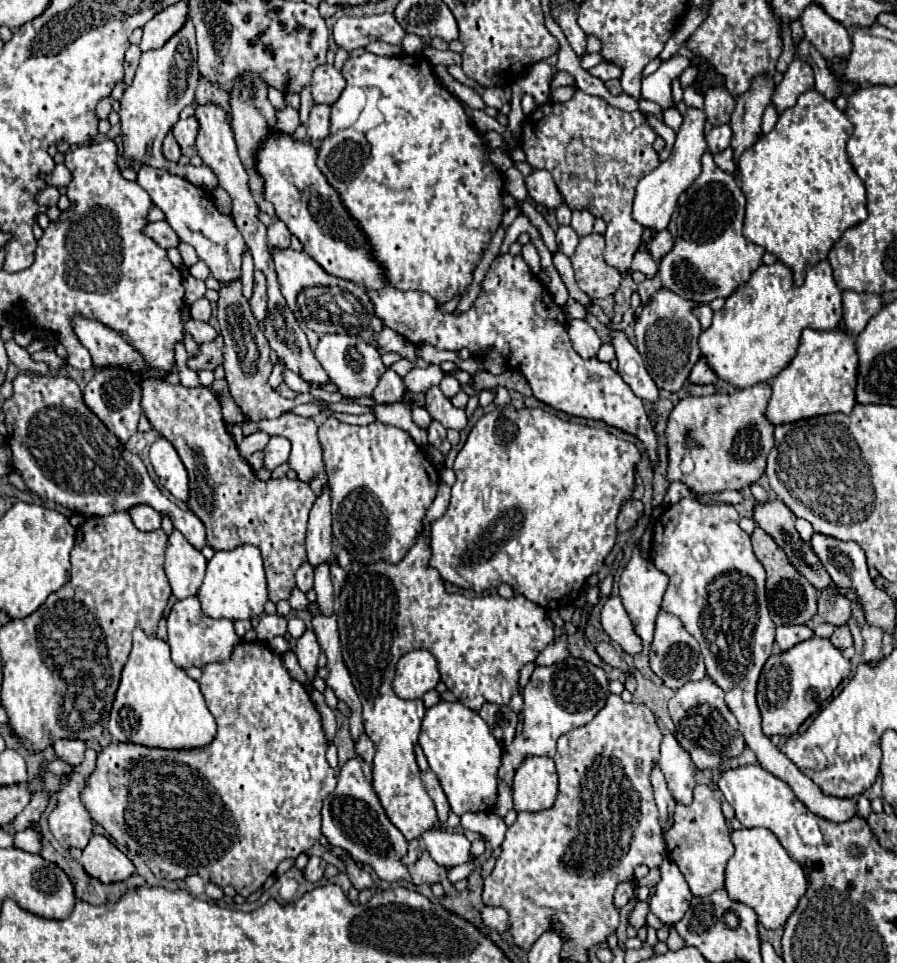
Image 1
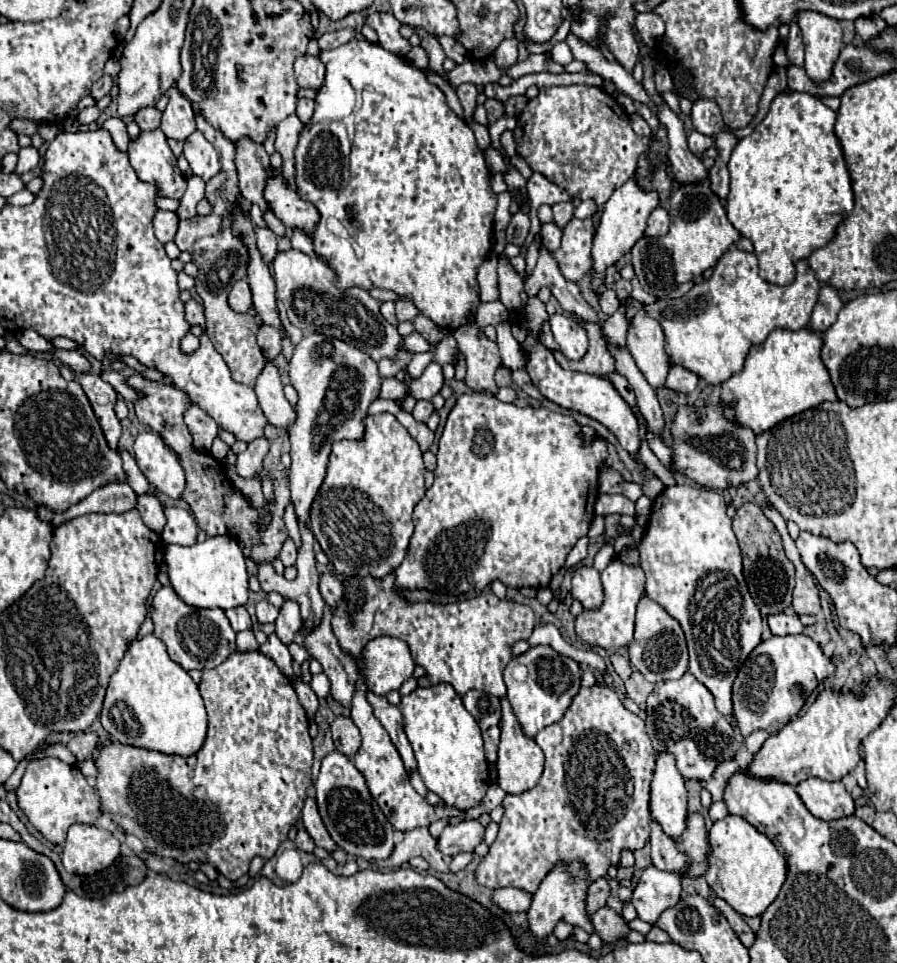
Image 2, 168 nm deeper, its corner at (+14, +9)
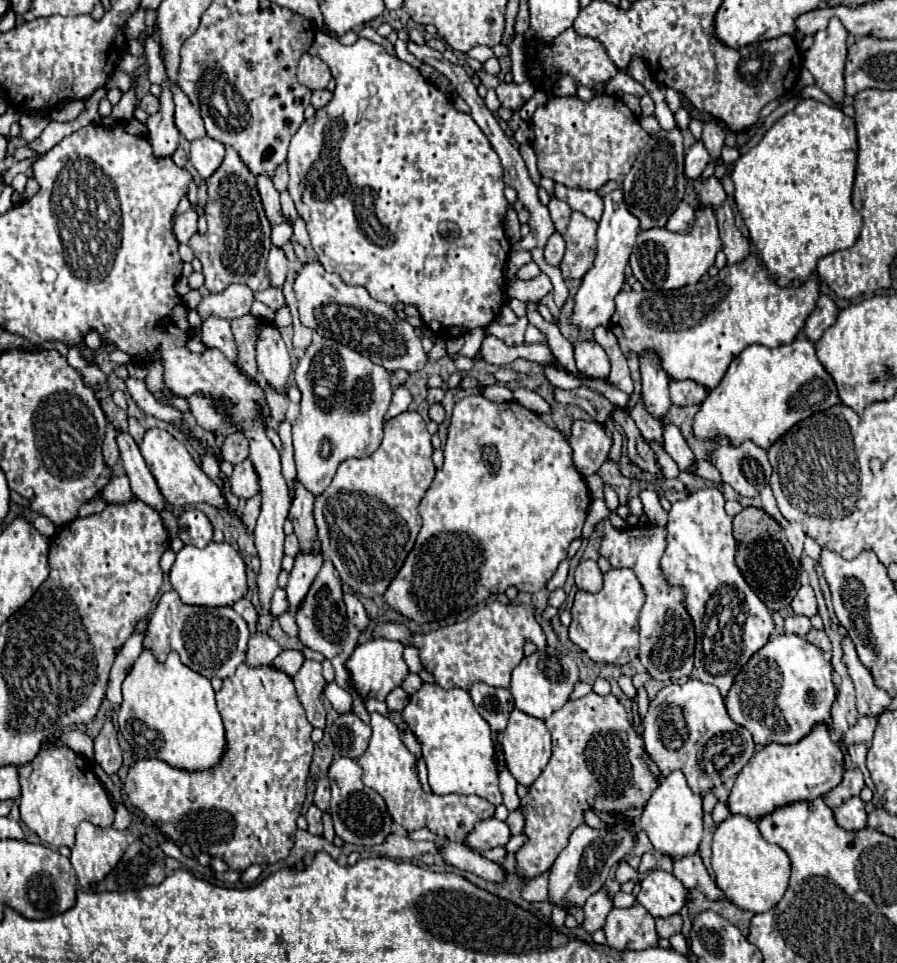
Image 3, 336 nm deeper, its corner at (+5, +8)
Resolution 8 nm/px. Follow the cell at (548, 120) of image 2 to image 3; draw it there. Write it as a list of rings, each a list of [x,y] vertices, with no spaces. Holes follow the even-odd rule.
[[[553,97],[531,117],[535,127],[533,149],[537,167],[543,177],[565,187],[597,191],[607,181],[621,181],[635,163],[639,151],[647,145],[649,135],[637,117],[619,97],[595,97],[589,103],[577,97]]]

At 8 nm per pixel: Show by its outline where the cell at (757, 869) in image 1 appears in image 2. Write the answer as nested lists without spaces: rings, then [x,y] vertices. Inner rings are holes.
[[[728,814],[716,820],[710,828],[710,858],[708,872],[704,874],[708,886],[714,894],[726,900],[742,916],[762,916],[766,908],[776,900],[784,880],[786,880],[786,858],[774,846],[774,842],[758,832],[746,818]]]

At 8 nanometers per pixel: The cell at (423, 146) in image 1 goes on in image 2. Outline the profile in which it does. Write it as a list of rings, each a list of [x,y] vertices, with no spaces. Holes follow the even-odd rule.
[[[354,38],[334,50],[320,52],[320,60],[326,64],[326,82],[318,90],[316,102],[338,102],[340,98],[342,100],[352,98],[352,90],[354,90],[354,98],[360,92],[362,106],[354,116],[356,118],[354,120],[356,134],[352,140],[346,132],[346,126],[336,120],[322,120],[322,122],[314,120],[310,124],[310,128],[302,130],[302,134],[300,134],[300,142],[296,148],[296,186],[298,186],[298,190],[302,190],[302,198],[310,198],[310,202],[314,202],[314,206],[320,212],[320,224],[316,226],[314,240],[312,240],[314,250],[330,260],[330,268],[338,274],[338,286],[346,286],[346,288],[358,286],[364,290],[368,290],[368,288],[392,290],[402,300],[412,300],[422,310],[422,314],[428,316],[430,320],[434,320],[438,326],[442,326],[446,330],[458,328],[460,324],[468,322],[470,308],[480,302],[476,272],[492,248],[490,240],[492,240],[492,222],[494,222],[494,212],[496,212],[496,194],[490,188],[490,170],[484,162],[484,152],[478,148],[478,144],[474,140],[474,132],[462,118],[458,118],[450,110],[444,92],[438,86],[430,84],[422,70],[410,66],[402,56],[390,54],[388,50],[384,50],[378,44],[370,44],[364,38]],[[330,218],[338,220],[346,228],[346,232],[324,232],[324,226],[328,224]]]

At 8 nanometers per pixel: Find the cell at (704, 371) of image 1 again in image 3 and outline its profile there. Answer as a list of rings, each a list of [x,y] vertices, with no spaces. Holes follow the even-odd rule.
[[[671,381],[669,393],[671,393],[671,403],[677,407],[699,405],[707,397],[707,389],[693,381]]]

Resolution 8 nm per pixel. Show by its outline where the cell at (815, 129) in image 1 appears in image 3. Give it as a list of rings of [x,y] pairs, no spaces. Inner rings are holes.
[[[803,99],[793,111],[789,111],[787,115],[783,115],[767,133],[765,137],[759,141],[757,147],[753,147],[749,153],[741,155],[735,163],[735,169],[733,169],[733,183],[735,183],[735,203],[739,207],[739,213],[743,217],[743,223],[745,227],[749,229],[749,237],[751,241],[755,243],[767,271],[769,271],[769,277],[779,285],[779,287],[799,287],[803,285],[809,275],[815,271],[817,267],[817,261],[829,253],[835,253],[835,251],[841,251],[841,249],[849,249],[857,237],[859,237],[859,231],[861,231],[861,225],[863,225],[863,219],[859,215],[859,211],[855,211],[853,207],[853,201],[851,201],[851,191],[853,191],[853,181],[855,181],[855,165],[857,165],[857,131],[855,131],[855,119],[853,117],[847,117],[841,109],[837,107],[829,107],[825,103],[819,103],[815,99]]]

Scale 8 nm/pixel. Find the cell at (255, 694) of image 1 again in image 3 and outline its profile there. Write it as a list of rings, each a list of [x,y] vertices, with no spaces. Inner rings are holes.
[[[239,665],[235,675],[223,681],[217,693],[217,707],[227,731],[223,761],[209,771],[187,773],[159,759],[139,759],[125,779],[127,797],[131,805],[151,819],[171,841],[219,857],[229,869],[245,871],[253,863],[277,863],[287,857],[295,841],[295,821],[305,801],[305,781],[313,757],[313,741],[309,737],[313,727],[305,717],[291,677],[273,667]]]

